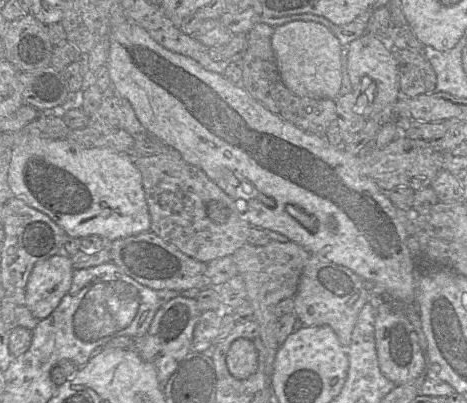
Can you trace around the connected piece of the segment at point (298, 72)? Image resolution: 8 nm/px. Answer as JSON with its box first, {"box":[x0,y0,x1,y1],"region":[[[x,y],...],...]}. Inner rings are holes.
{"box":[271,21,342,99],"region":[[[292,21],[274,27],[271,45],[281,79],[293,94],[311,99],[339,97],[342,46],[329,28],[313,21]]]}

